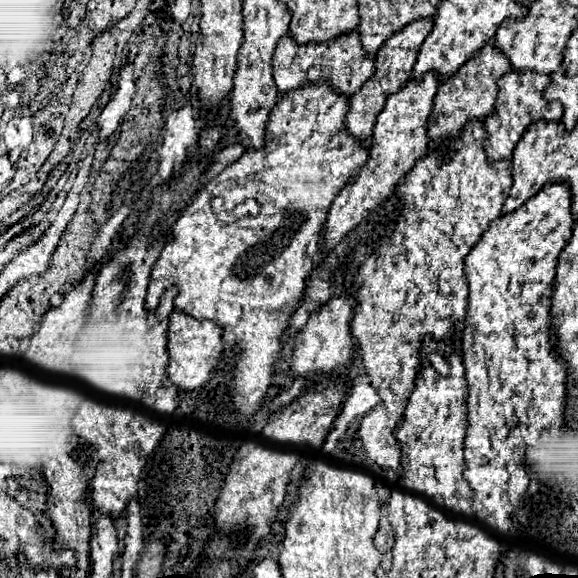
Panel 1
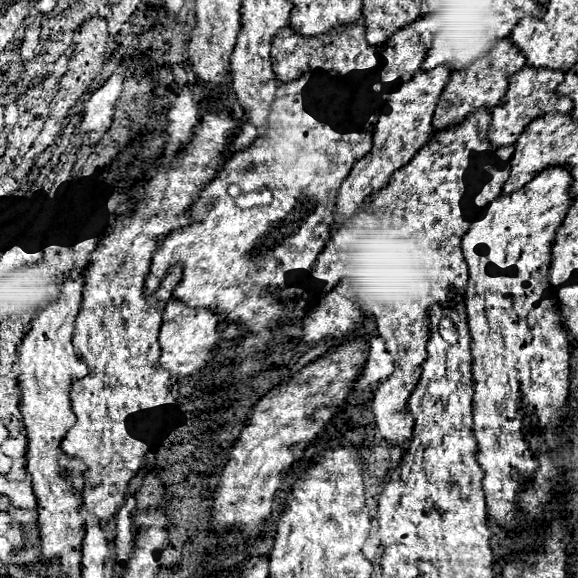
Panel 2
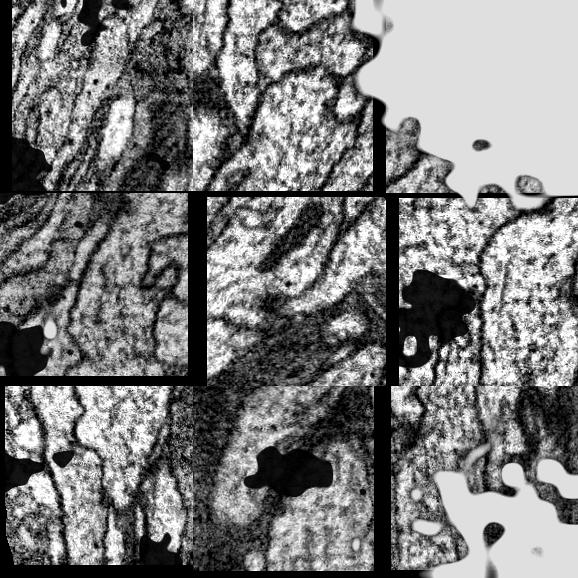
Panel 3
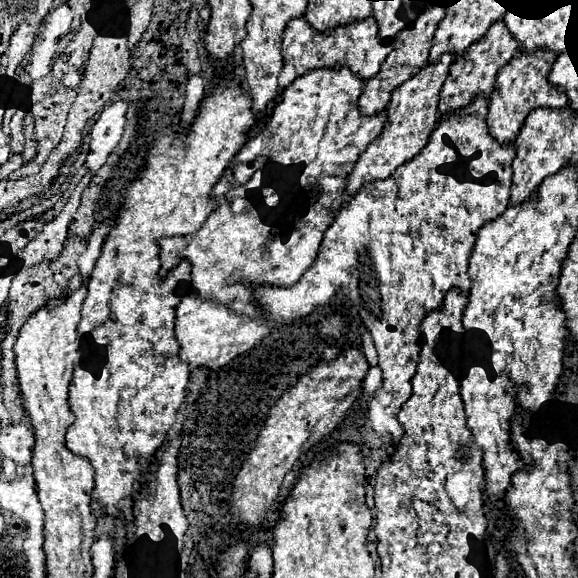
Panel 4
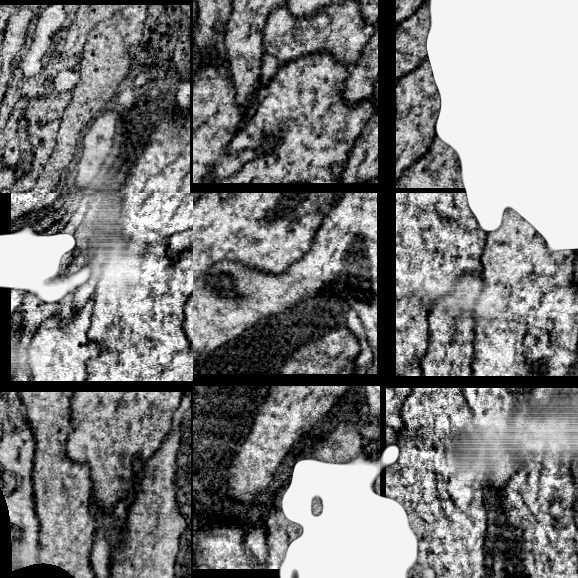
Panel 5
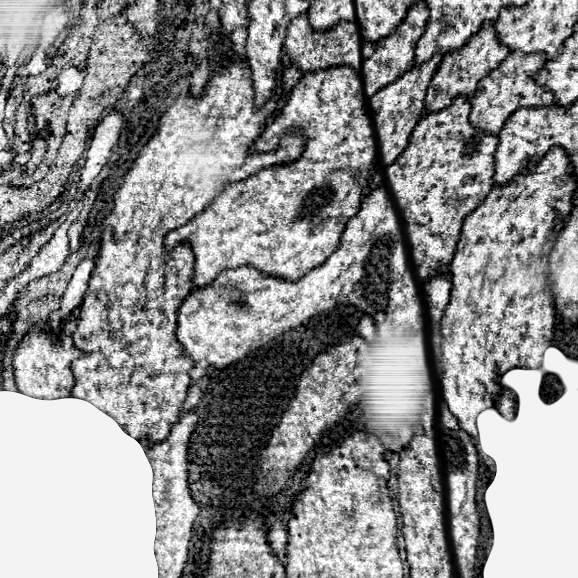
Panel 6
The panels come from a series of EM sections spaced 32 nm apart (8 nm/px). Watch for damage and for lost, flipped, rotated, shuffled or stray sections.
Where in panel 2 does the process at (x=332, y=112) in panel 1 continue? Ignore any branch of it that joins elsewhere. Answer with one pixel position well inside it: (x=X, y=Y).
(x=264, y=226)

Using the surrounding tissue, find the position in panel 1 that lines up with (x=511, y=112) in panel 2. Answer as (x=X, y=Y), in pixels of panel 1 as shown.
(x=504, y=119)

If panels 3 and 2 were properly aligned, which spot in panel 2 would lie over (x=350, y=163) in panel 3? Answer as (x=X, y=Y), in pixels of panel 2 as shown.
(x=370, y=163)

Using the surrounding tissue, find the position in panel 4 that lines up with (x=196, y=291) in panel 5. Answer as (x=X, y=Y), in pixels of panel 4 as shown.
(x=209, y=304)

